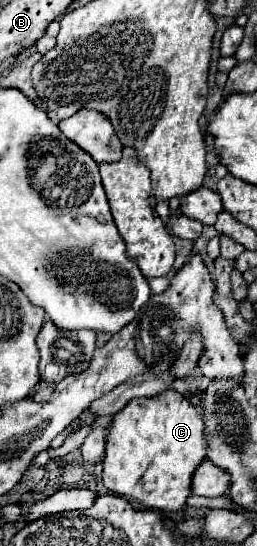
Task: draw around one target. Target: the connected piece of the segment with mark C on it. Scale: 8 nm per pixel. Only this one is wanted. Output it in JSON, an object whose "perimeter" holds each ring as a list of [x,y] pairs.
{"perimeter":[[[175,389],[157,397],[133,399],[107,427],[103,457],[103,485],[159,511],[179,511],[191,495],[195,469],[207,459],[205,421],[191,401]]]}

